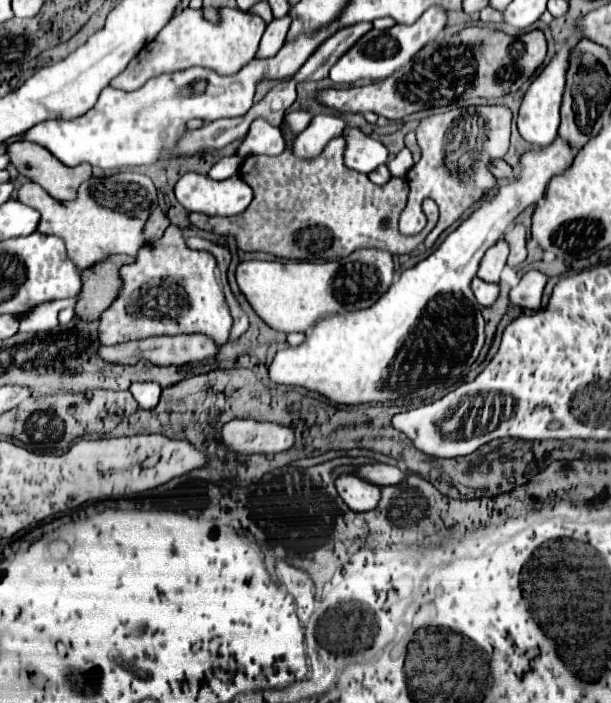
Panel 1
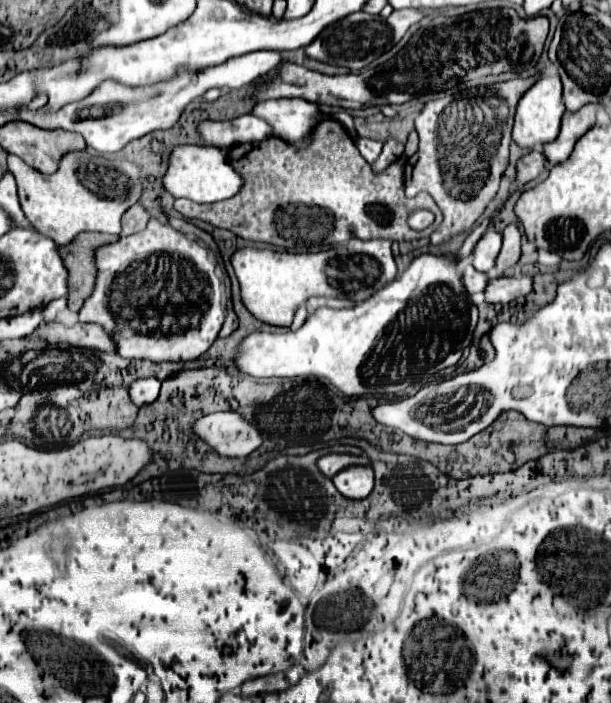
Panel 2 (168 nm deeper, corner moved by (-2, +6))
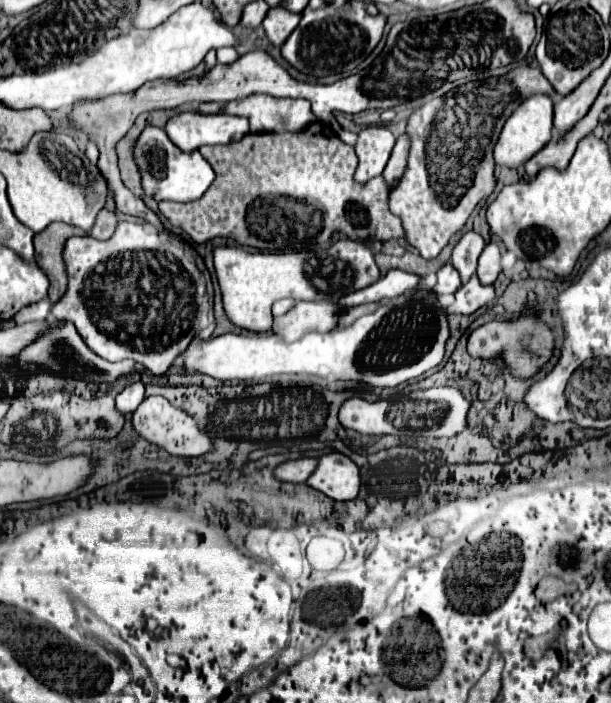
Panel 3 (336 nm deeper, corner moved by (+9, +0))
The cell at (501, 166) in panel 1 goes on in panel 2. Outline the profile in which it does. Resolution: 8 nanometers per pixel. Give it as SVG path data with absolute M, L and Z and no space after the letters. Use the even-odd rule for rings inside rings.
M529 152L527 156L523 156L519 162L517 162L517 174L515 174L515 180L511 184L511 190L509 194L513 194L515 190L521 190L527 182L535 180L547 166L547 160L541 152Z

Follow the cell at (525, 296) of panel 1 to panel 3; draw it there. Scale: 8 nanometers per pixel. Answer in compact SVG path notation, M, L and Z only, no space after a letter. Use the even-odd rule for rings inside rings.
M472 276L456 290L454 302L446 308L446 314L472 314L492 298L496 298L494 286L482 286L478 276Z

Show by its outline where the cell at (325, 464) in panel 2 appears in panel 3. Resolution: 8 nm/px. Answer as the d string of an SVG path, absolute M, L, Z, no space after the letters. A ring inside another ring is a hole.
M298 458L282 462L274 468L274 478L280 482L306 482L306 478L314 472L316 458Z

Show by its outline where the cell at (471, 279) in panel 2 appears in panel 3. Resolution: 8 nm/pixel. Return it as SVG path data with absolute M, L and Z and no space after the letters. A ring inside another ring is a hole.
M444 264L438 272L436 272L436 284L434 284L434 292L436 294L454 294L460 288L460 276L456 272L456 268L452 268L452 264Z

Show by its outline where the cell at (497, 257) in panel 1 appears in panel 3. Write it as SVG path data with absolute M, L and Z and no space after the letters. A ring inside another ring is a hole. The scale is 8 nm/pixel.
M464 232L458 244L452 248L452 266L460 272L462 282L468 282L470 276L476 272L478 256L482 254L486 242L476 232Z

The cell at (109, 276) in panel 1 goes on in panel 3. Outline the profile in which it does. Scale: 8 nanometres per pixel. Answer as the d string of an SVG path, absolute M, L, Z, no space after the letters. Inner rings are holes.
M48 224L44 232L34 234L34 248L36 248L36 264L42 268L42 272L50 280L50 300L56 302L68 284L64 260L62 260L62 248L68 236L84 236L86 232L80 228L72 228L68 224Z

